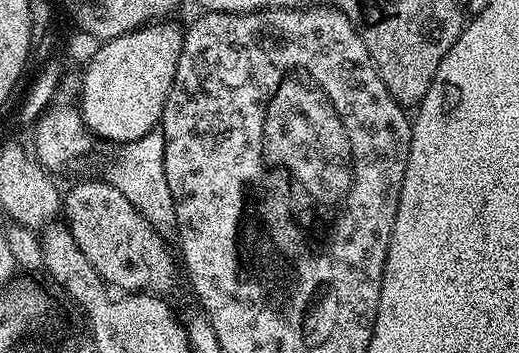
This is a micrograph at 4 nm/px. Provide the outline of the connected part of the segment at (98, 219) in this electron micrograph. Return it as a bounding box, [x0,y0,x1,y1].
[62,181,180,293]

